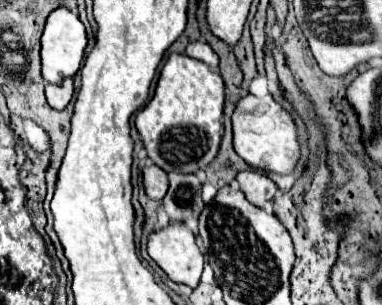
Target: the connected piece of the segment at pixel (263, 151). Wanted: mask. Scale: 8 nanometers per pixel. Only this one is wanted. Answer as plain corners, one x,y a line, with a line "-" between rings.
252,93
244,95
234,109
232,125
234,125
234,151
250,167
280,175
294,173
300,161
298,129
292,119
292,113
282,109
282,105
270,93
264,97
256,97

